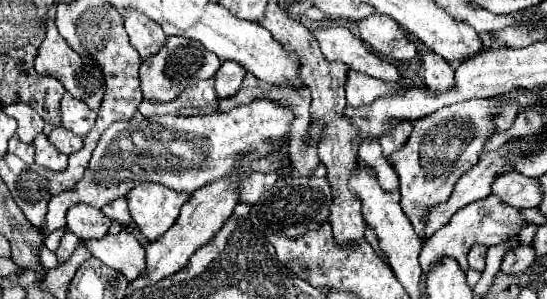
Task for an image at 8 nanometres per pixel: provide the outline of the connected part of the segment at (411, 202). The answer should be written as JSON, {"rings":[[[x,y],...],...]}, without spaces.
{"rings":[[[475,98],[441,108],[439,112],[417,120],[407,144],[391,154],[393,168],[401,180],[401,206],[419,238],[423,238],[423,216],[427,208],[447,202],[455,182],[479,162],[485,142],[491,134],[499,132],[493,118],[497,118],[501,112],[501,104],[493,98]]]}

